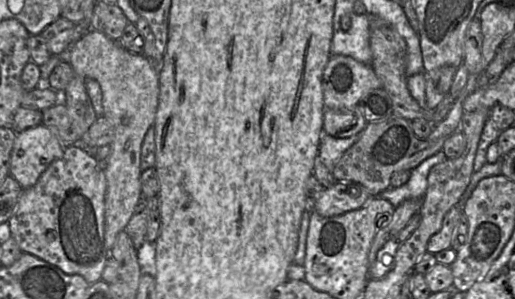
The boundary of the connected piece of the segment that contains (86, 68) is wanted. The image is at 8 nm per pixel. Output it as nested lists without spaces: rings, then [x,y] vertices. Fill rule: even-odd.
[[[90,30],[76,41],[68,52],[60,54],[63,61],[67,61],[74,74],[84,79],[96,80],[102,90],[103,116],[114,127],[114,139],[110,146],[108,158],[102,162],[107,181],[105,195],[105,224],[104,243],[111,251],[117,235],[125,230],[137,204],[142,199],[141,188],[141,147],[150,126],[154,125],[159,103],[159,71],[158,67],[145,55],[135,54],[121,46],[119,42],[97,30]]]

